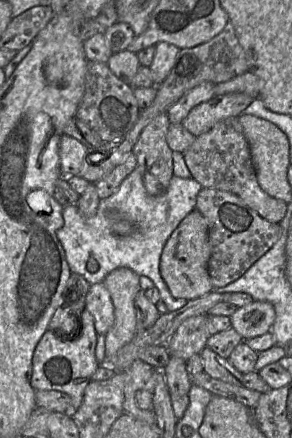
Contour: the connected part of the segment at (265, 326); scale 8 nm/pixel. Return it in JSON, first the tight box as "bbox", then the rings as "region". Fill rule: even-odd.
{"bbox":[229,301,276,340],"region":[[[253,301],[237,308],[229,318],[231,327],[245,340],[271,331],[276,313],[271,303]]]}

